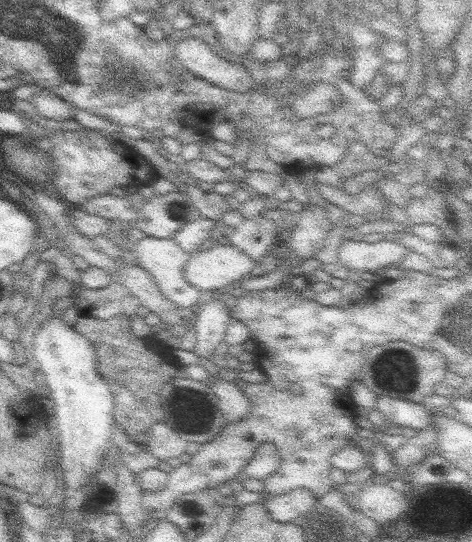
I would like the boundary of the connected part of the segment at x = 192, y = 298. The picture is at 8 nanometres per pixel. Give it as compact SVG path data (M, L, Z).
M142 236L142 239L135 242L134 249L138 264L153 276L157 287L171 302L175 302L177 306L192 309L195 304L198 304L202 292L199 288L188 284L186 280L185 268L192 254L183 251L175 237L155 238Z

